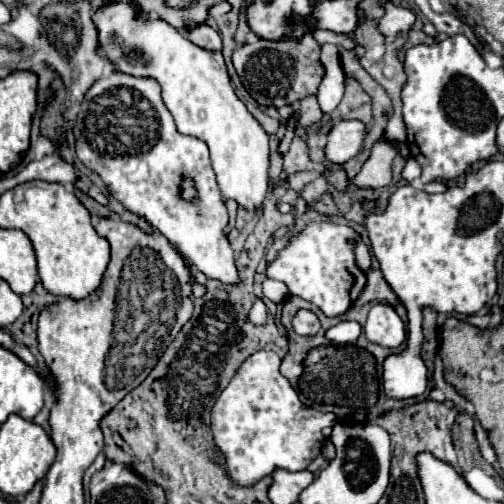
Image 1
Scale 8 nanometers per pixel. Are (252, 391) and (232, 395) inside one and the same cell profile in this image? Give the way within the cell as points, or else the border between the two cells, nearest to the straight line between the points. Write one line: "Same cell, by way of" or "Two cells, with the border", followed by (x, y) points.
Same cell, by way of (243, 397)

